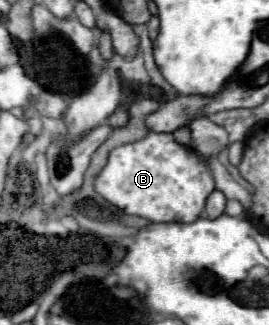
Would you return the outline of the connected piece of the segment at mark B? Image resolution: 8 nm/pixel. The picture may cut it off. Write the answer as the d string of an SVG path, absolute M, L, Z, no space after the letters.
M148 132L146 138L118 146L110 152L108 164L102 168L102 172L94 180L94 188L100 196L104 196L110 204L118 206L126 214L142 216L152 222L194 222L202 212L206 198L214 190L214 178L210 176L210 168L190 152L190 148L178 144L172 134L158 134Z

